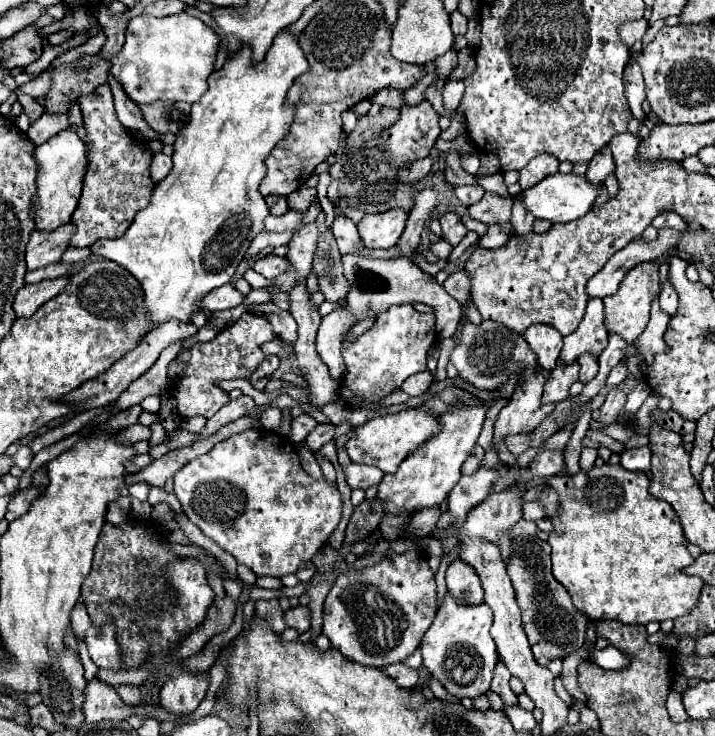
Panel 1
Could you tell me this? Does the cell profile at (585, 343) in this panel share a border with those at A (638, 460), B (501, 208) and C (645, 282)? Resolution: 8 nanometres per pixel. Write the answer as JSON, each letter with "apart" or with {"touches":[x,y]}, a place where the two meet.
{"A":"apart","B":"apart","C":{"touches":[604,317]}}

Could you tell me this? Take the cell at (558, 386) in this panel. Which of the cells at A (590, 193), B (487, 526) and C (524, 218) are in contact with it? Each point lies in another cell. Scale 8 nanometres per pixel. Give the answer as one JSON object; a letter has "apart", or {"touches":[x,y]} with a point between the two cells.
{"A":"apart","B":"apart","C":"apart"}

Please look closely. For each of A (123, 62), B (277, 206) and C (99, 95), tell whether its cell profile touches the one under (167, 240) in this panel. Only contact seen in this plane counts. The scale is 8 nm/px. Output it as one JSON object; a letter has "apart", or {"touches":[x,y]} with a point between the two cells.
{"A":{"touches":[205,91]},"B":{"touches":[267,205]},"C":{"touches":[130,224]}}

